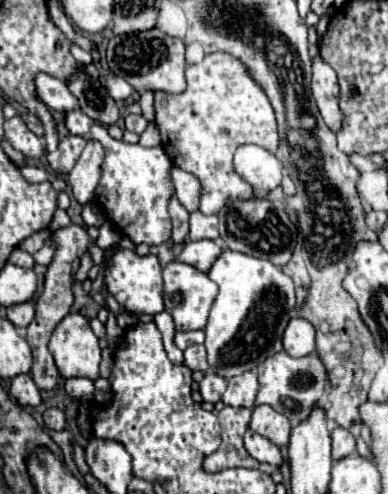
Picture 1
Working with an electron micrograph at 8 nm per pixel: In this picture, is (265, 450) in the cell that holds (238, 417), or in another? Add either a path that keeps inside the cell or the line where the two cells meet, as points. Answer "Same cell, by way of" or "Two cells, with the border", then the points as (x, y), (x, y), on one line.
Two cells, with the border (248, 428), (246, 430), (246, 433), (244, 434), (245, 449), (249, 452), (249, 455), (251, 455), (251, 457), (254, 457), (257, 461), (260, 462)

